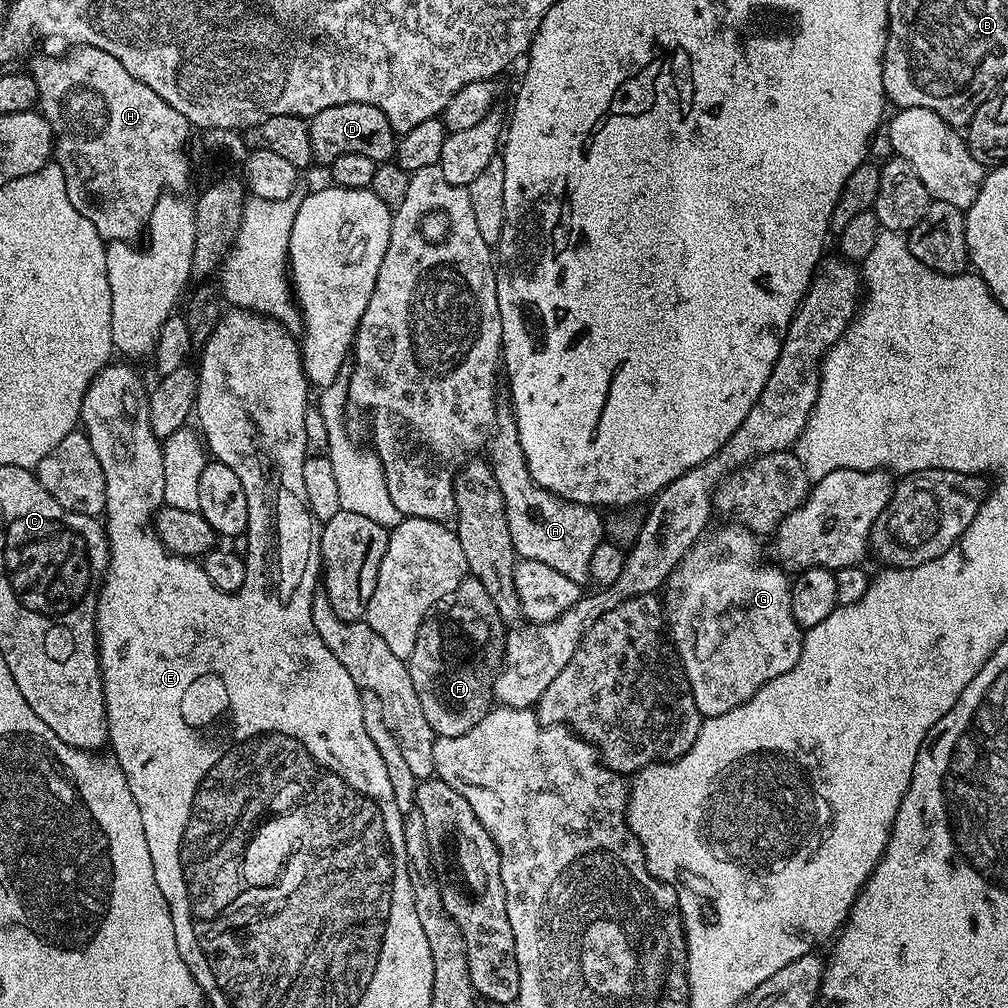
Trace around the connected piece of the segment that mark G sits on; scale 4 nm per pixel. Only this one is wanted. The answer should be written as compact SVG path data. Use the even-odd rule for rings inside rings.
M734 523L724 527L728 528L720 528L717 532L709 531L703 538L697 540L694 547L682 558L680 565L668 575L668 582L662 589L662 603L666 613L666 624L670 629L670 639L680 655L680 661L686 670L686 678L690 682L690 690L694 694L694 702L701 717L704 718L726 714L734 710L734 706L742 706L742 702L751 698L763 684L786 674L786 670L794 667L804 649L804 632L792 616L792 580L789 573L779 563L767 564L764 561L764 552L760 549L761 537L751 532L749 528L741 528L739 524Z

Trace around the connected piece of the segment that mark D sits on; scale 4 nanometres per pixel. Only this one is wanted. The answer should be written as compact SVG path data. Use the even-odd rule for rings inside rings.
M350 102L330 106L308 120L312 159L318 165L327 166L342 154L366 154L366 158L377 162L388 162L395 157L398 133L392 129L386 114L378 106L362 102Z

